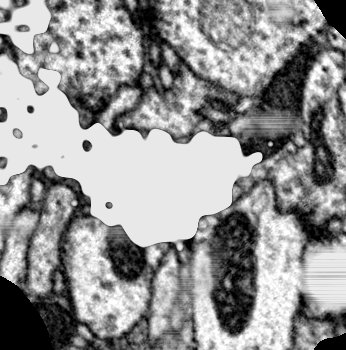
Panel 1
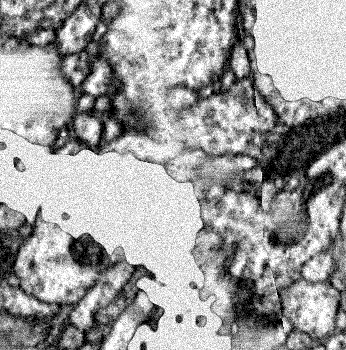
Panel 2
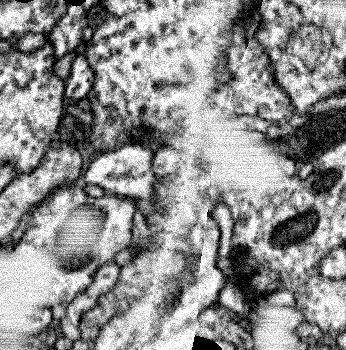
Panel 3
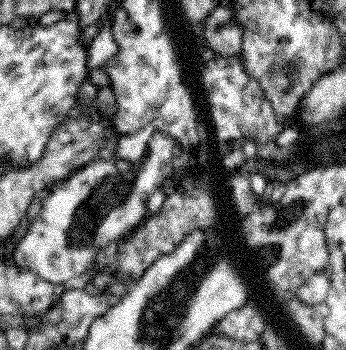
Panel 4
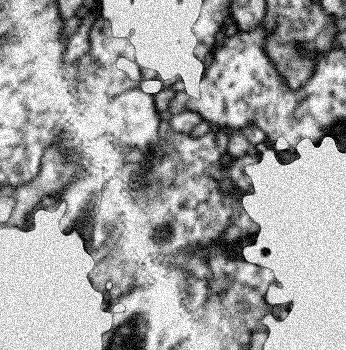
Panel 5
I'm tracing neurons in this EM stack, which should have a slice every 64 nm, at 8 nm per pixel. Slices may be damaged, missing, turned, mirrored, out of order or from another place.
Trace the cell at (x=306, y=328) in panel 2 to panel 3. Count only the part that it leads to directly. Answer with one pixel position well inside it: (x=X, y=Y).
(x=327, y=303)

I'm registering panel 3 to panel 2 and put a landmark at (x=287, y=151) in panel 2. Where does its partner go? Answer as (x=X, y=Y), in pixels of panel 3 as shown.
(x=297, y=146)

